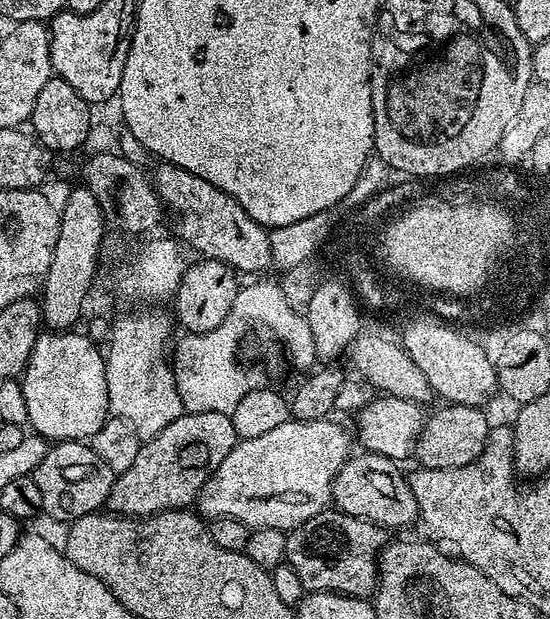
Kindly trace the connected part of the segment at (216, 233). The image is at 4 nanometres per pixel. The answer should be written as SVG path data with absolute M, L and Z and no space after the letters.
M166 162L156 163L153 183L164 209L175 219L174 235L192 253L202 254L208 260L220 260L236 273L263 274L272 267L268 229L261 227L225 190L217 190L213 182L181 170L181 166Z

